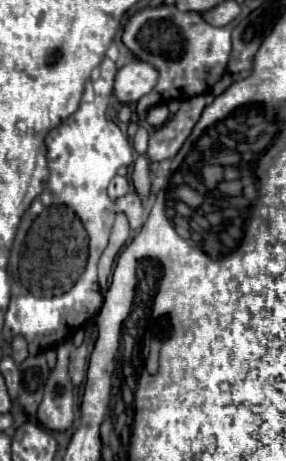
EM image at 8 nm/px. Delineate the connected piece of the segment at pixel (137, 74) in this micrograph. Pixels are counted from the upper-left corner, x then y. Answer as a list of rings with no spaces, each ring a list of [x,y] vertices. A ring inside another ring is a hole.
[[[133,59],[125,67],[121,67],[115,75],[115,85],[113,85],[113,95],[129,105],[137,103],[143,95],[147,95],[155,83],[157,83],[157,71],[149,63]]]

